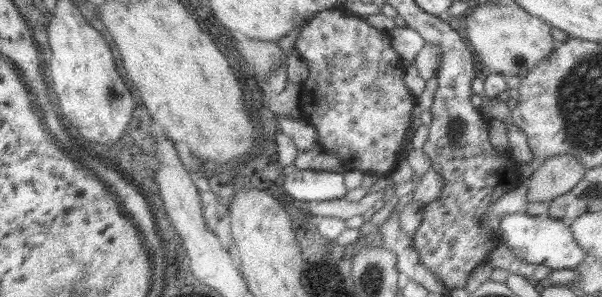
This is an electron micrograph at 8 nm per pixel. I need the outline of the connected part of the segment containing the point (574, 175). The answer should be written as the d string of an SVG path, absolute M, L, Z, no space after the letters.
M559 154L549 157L527 180L529 204L550 203L555 198L572 190L583 178L586 167L571 154Z

